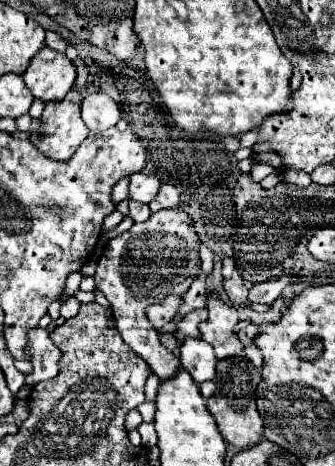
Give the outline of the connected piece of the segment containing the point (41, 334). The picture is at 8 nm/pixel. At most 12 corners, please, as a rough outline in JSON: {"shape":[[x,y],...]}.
{"shape":[[45,328],[29,330],[33,374],[27,386],[59,372],[61,352]]}

